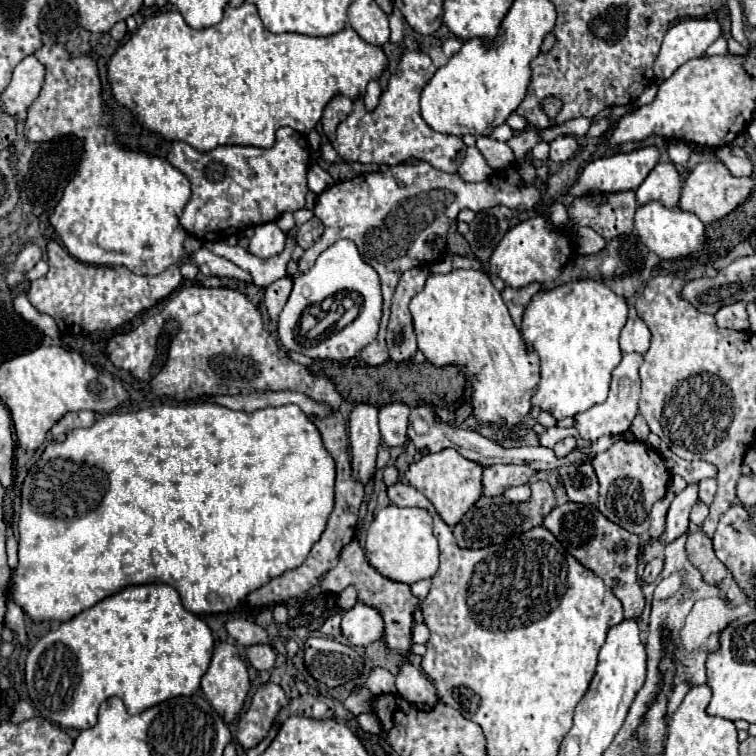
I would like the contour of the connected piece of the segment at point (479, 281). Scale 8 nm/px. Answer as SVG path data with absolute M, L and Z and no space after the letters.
M452 269L446 275L430 273L424 289L412 297L410 313L418 337L418 349L434 365L462 365L474 389L474 417L480 423L514 427L530 413L530 397L540 381L538 355L526 351L526 343L510 319L502 295L480 269Z

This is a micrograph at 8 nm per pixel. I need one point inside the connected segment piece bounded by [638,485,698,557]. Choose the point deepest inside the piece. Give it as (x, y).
(677, 522)

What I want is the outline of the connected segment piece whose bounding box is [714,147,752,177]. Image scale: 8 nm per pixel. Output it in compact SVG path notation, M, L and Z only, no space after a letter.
M718 147L714 153L716 153L716 157L726 165L726 169L728 169L734 177L748 177L748 175L752 175L752 163L750 163L748 157L746 157L746 159L740 159L740 157L732 155L732 153L730 153L730 147Z

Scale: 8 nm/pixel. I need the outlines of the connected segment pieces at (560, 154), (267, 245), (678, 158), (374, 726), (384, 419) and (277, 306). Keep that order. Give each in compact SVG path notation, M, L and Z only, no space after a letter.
M564 135L564 137L556 137L552 143L550 143L550 159L552 161L568 161L574 151L578 149L578 143L572 135Z
M270 221L256 227L256 233L250 239L248 249L258 257L272 257L284 249L284 241L286 241L286 235L280 231L280 227L274 221Z
M670 143L670 145L668 145L670 161L676 163L676 165L684 165L684 163L688 163L690 153L692 153L692 149L690 149L686 143Z
M362 713L358 715L358 723L364 731L368 733L374 733L374 735L382 735L382 725L380 725L380 719L372 713Z
M388 403L380 409L378 419L380 419L380 433L382 433L384 445L388 445L388 447L404 445L408 413L410 413L410 409L404 403Z
M286 275L274 283L270 283L264 289L264 307L268 311L268 330L275 334L277 332L278 318L284 303L288 301L288 295L292 291L292 279Z

